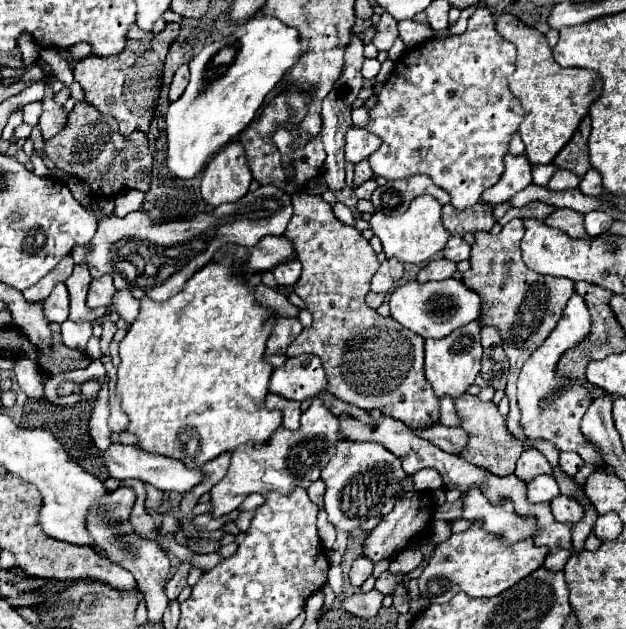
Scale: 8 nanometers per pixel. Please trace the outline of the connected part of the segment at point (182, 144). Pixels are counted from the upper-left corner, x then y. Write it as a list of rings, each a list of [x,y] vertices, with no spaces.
[[[251,17],[249,21],[235,27],[227,37],[207,45],[195,59],[189,63],[191,79],[185,93],[169,105],[167,109],[167,167],[179,179],[193,179],[207,163],[207,159],[233,141],[257,115],[267,95],[275,85],[285,77],[285,73],[299,61],[303,53],[299,31],[281,23],[275,17]]]

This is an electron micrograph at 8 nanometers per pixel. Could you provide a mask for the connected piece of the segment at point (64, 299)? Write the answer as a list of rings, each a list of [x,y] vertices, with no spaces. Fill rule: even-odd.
[[[59,283],[53,289],[53,293],[49,295],[49,299],[45,299],[43,311],[51,323],[67,321],[67,317],[69,317],[69,293],[67,293],[67,287],[63,283]]]

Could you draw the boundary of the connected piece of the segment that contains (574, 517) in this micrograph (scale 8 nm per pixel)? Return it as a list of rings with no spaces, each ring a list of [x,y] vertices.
[[[559,495],[557,499],[553,499],[551,509],[553,509],[555,519],[561,521],[561,523],[577,523],[585,513],[583,507],[577,501],[573,501],[573,499],[565,497],[565,495]]]

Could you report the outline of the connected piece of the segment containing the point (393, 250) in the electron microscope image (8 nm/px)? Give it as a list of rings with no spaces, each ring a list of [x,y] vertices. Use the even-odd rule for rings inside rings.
[[[421,195],[413,199],[411,207],[403,215],[389,217],[383,213],[375,213],[369,223],[373,233],[381,239],[387,259],[397,257],[401,259],[401,263],[423,263],[431,259],[435,253],[439,253],[449,239],[449,231],[441,223],[441,207],[443,205],[431,195]]]

